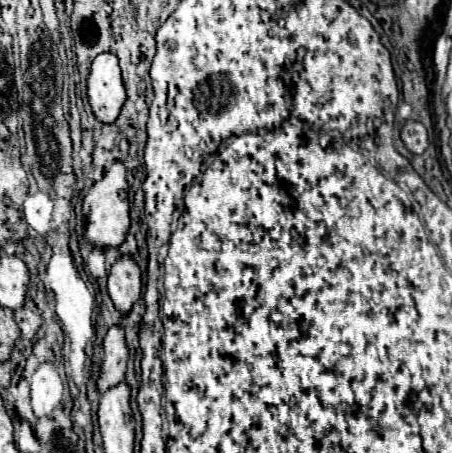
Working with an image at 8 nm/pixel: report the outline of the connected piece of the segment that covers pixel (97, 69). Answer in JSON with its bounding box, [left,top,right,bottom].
[87,51,127,123]

